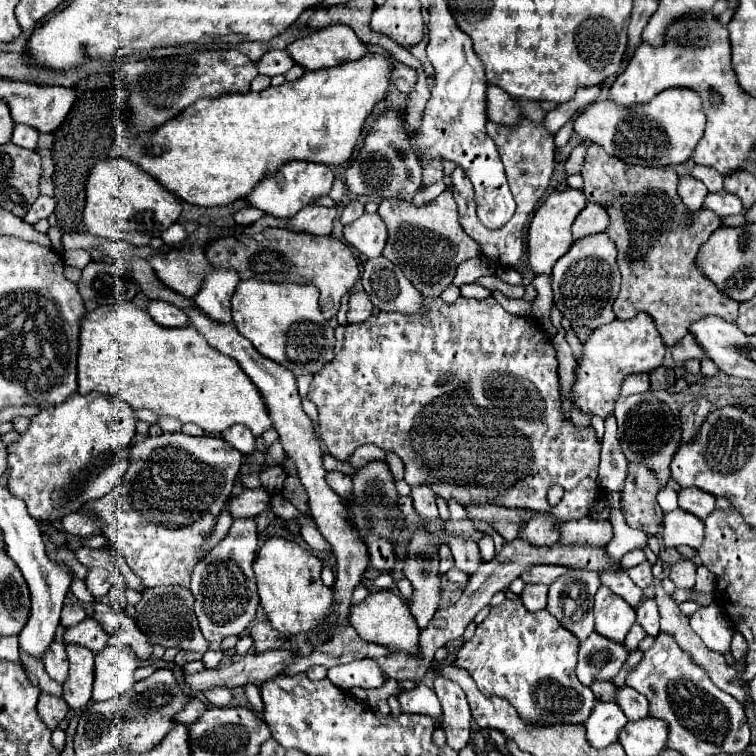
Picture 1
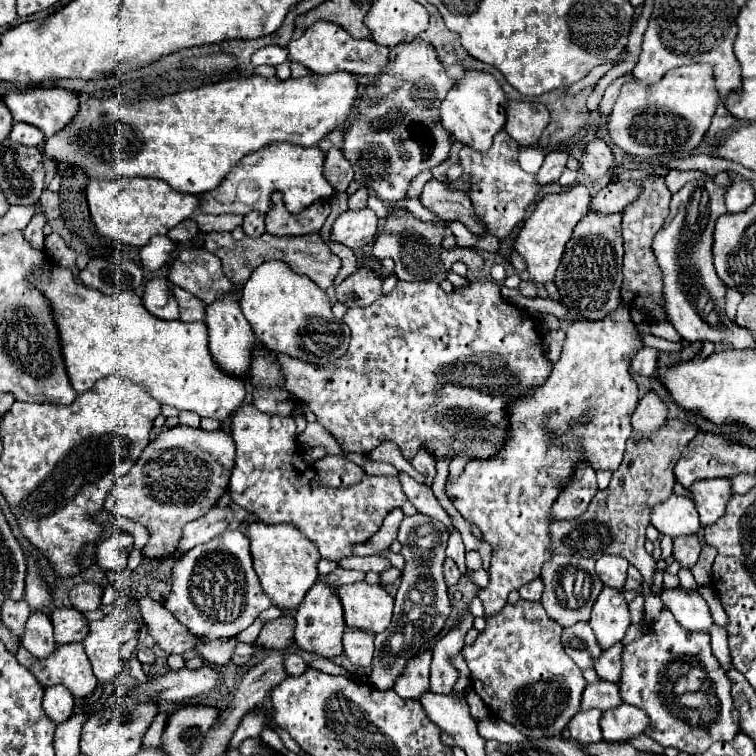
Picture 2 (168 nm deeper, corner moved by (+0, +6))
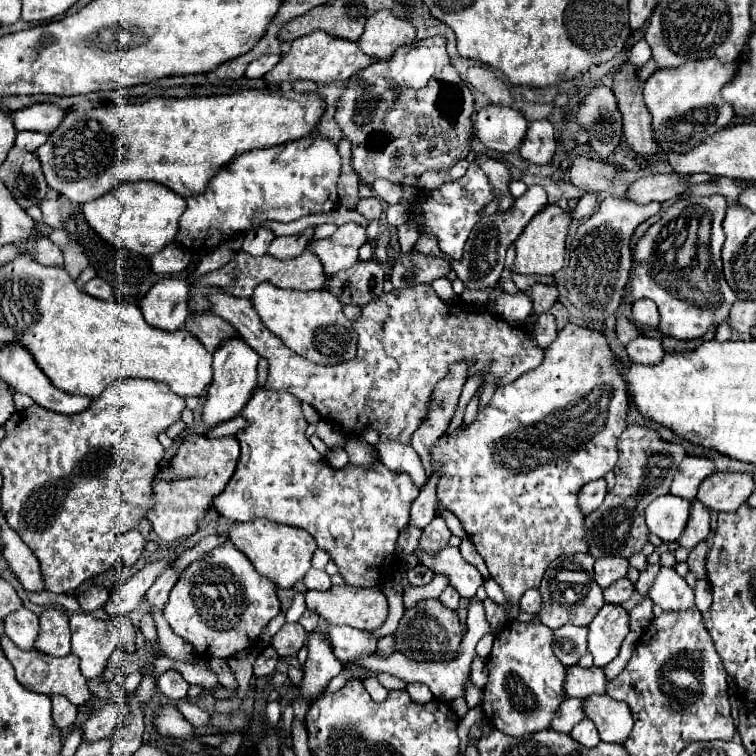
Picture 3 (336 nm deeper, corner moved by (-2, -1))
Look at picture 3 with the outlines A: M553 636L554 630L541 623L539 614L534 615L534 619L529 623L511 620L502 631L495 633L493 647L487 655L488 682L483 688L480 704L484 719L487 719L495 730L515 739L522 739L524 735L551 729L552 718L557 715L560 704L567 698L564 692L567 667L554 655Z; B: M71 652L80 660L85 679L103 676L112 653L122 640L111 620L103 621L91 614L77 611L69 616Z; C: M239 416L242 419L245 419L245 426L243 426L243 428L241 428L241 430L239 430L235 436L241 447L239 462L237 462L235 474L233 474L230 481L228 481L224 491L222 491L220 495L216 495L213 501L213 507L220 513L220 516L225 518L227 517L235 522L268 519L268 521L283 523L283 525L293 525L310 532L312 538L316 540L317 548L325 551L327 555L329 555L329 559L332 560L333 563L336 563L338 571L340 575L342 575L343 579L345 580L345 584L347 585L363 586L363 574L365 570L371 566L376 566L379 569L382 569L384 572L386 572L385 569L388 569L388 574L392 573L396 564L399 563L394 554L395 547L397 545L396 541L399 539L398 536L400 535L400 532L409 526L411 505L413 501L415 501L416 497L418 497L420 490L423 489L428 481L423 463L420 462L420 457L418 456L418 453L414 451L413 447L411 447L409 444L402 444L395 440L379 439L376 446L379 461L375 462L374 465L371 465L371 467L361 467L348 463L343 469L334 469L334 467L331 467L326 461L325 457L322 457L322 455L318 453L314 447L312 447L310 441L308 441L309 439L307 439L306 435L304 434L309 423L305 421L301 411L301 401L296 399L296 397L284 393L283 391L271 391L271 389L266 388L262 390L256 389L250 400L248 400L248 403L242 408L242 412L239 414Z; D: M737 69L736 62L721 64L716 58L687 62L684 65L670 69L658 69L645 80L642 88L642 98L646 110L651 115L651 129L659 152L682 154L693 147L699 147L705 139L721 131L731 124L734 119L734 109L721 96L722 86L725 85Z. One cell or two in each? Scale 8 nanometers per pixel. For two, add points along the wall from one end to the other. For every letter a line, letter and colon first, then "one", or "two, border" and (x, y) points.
A: one
B: one
C: two, border (379, 461), (390, 470), (405, 472), (419, 490)
D: one

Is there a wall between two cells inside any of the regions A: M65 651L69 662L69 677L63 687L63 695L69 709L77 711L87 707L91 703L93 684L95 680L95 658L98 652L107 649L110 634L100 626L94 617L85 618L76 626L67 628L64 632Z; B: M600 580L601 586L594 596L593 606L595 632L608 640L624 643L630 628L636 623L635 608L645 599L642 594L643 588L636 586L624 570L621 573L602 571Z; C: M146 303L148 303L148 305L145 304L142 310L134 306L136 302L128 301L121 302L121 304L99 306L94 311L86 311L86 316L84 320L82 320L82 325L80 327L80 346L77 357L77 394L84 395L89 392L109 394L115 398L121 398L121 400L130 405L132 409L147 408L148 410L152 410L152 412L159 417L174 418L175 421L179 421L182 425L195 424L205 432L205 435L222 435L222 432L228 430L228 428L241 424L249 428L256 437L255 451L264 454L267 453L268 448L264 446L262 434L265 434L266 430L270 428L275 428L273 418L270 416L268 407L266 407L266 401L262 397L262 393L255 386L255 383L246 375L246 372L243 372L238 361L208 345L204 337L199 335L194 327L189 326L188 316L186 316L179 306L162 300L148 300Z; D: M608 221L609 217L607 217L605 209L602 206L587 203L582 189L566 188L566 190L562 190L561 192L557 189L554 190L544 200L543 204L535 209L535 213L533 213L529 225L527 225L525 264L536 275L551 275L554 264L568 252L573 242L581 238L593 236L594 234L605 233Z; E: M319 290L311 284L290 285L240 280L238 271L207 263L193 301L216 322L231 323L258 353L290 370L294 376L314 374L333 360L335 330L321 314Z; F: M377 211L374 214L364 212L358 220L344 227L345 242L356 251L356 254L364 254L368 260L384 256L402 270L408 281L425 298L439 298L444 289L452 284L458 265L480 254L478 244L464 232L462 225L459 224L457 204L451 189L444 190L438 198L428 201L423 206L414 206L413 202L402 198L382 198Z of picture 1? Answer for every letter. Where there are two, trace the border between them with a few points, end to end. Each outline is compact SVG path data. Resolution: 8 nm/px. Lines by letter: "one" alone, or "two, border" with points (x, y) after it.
A: two, border (65, 644), (75, 643), (84, 645), (96, 653)
B: two, border (601, 585), (606, 585), (634, 609)
C: two, border (145, 307), (147, 313), (160, 325), (166, 327), (188, 325)
D: two, border (587, 203), (577, 214), (570, 226), (571, 236), (575, 240)
E: two, border (241, 280), (230, 295), (231, 322)
F: two, border (378, 212), (387, 228), (387, 237), (381, 252), (382, 255)

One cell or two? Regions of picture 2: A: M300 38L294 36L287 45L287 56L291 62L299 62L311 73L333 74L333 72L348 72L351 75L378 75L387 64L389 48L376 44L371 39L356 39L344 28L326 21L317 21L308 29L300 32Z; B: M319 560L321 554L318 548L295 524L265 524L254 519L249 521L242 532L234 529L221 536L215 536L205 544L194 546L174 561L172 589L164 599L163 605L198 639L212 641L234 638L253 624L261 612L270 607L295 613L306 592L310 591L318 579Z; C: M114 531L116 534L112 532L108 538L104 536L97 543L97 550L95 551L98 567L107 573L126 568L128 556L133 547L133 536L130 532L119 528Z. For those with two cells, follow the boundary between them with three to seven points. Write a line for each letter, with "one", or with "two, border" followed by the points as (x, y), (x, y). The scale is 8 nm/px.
A: one
B: two, border (242, 531), (249, 540), (252, 566), (260, 587), (275, 606)
C: one

